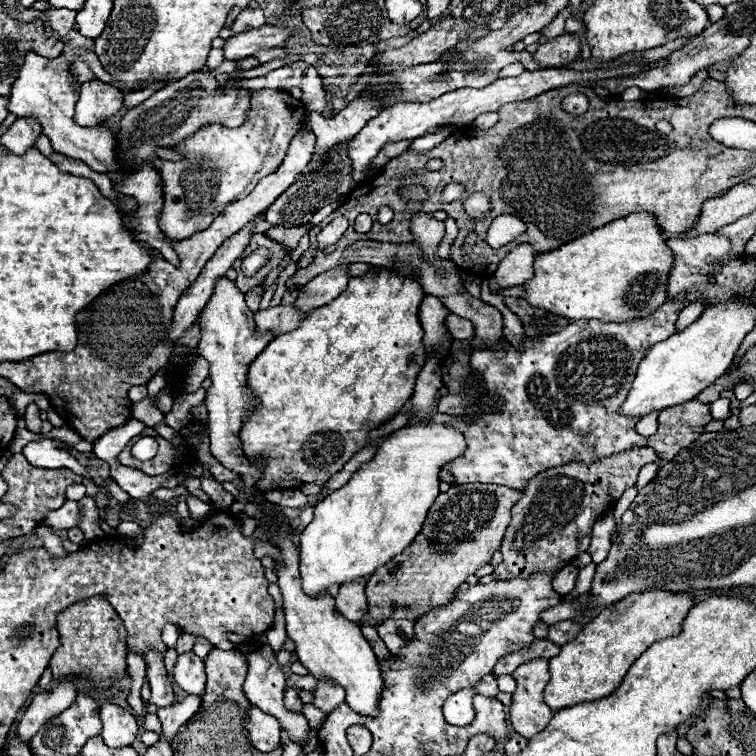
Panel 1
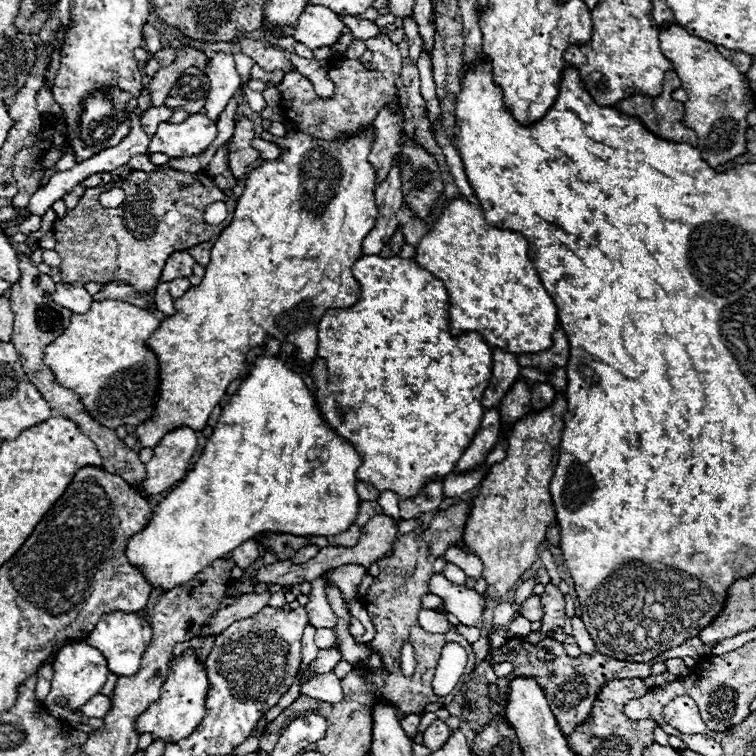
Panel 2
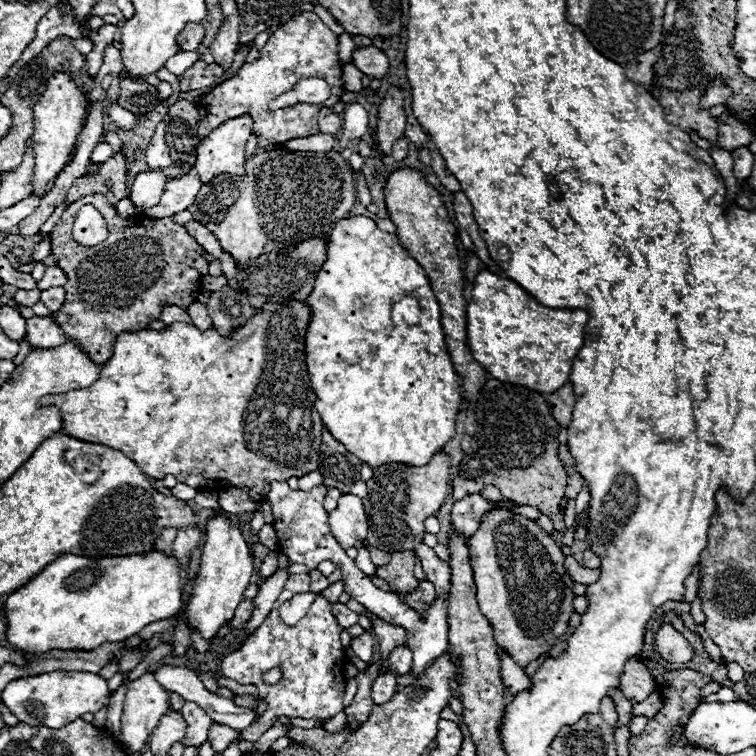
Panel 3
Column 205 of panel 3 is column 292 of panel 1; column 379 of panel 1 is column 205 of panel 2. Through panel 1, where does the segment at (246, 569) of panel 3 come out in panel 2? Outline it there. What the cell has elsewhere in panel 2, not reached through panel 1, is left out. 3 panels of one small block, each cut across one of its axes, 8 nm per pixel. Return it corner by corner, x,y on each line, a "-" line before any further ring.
190,648
186,652
182,652
180,656
174,656
170,662
170,672
164,680
160,698
156,702
150,704
148,712
144,712
144,716
140,716
140,720
136,722
136,728
144,734
144,732
152,732
154,740
162,738
168,742
178,742
186,736
192,734
192,730
202,722
204,714
206,714
206,694
208,694
208,672
204,662
198,662
196,652

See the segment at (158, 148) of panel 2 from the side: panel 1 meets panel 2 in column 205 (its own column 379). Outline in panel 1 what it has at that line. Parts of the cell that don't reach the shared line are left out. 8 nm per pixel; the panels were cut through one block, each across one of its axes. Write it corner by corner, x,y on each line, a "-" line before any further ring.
630,64
630,66
618,66
614,70
568,70
568,68
544,68
544,70
526,70
520,76
514,78
498,78
492,84
476,90
476,88
460,88
454,92
446,92
440,98
434,98
430,102
418,104
418,102
398,102
390,108
384,108
374,120
370,120
350,142
348,142
348,158
352,162
352,178
356,182
364,180
368,174
368,166
372,162
372,158
380,152
380,148
388,142
400,142
400,140
414,140
424,136
430,128
436,126
448,126
448,124
456,124
456,126
464,126
464,124
472,124
476,116
484,114
484,112
496,112
496,108
500,108
506,102
516,102
516,100
526,100
532,96
538,96
542,92
560,88
560,86
568,86
568,84
576,84
582,80
594,82
594,80
604,80
604,78
618,78
618,76
628,76
634,72
644,70
644,66
648,64

